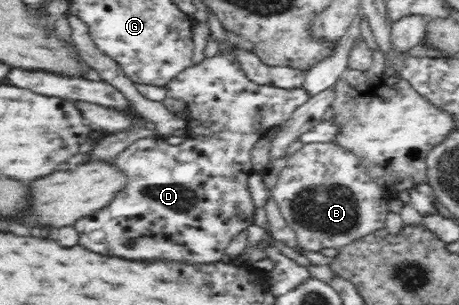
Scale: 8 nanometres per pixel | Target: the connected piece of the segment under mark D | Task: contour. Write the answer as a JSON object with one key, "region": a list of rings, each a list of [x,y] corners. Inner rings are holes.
{"region":[[[230,43],[215,56],[186,68],[169,86],[164,86],[171,98],[186,104],[189,133],[178,145],[170,145],[159,137],[141,138],[130,144],[124,152],[120,152],[113,162],[126,171],[128,184],[114,196],[114,200],[106,208],[98,210],[94,216],[80,218],[74,224],[80,234],[78,244],[96,254],[116,258],[134,258],[144,262],[167,260],[181,264],[212,264],[222,260],[224,249],[234,236],[253,224],[256,206],[247,187],[247,178],[254,172],[250,151],[254,150],[254,144],[265,136],[267,130],[281,127],[290,118],[292,111],[304,104],[310,96],[302,87],[285,89],[273,84],[258,86],[240,67],[236,48]]]}

